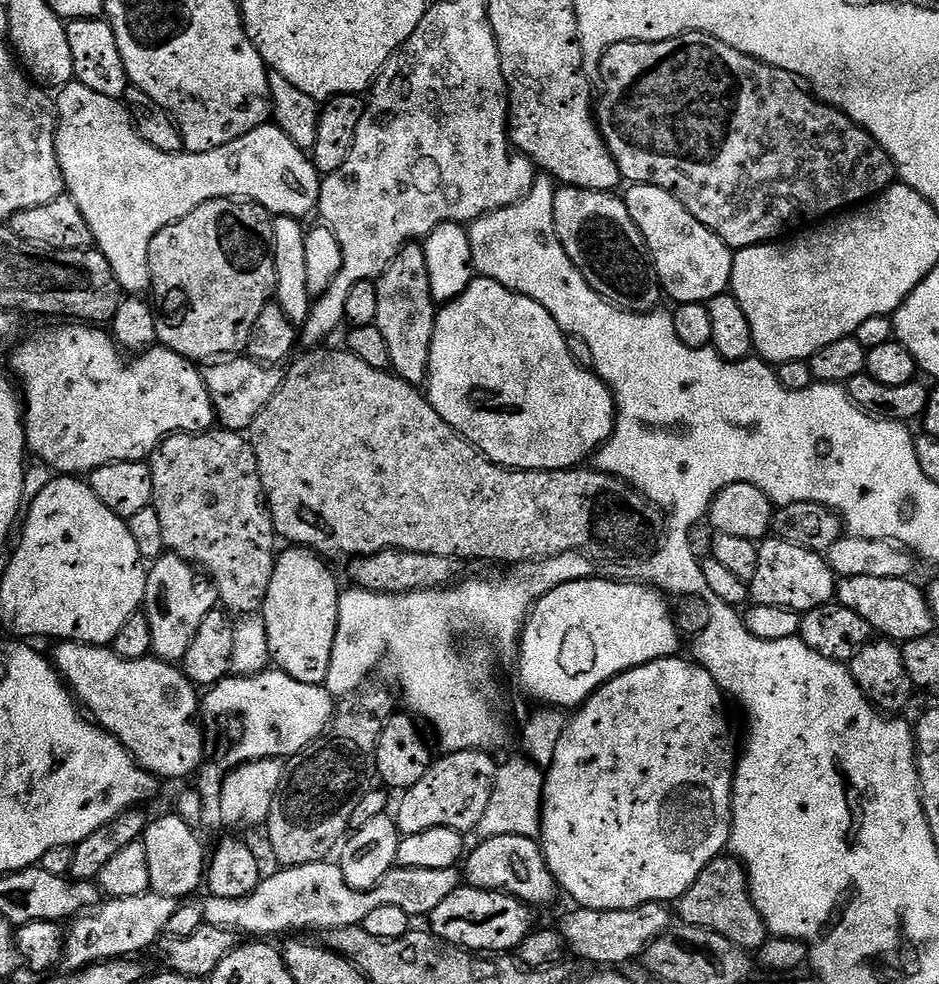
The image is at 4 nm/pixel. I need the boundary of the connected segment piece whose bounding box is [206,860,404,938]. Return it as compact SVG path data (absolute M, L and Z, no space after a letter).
M330 860L283 867L276 871L270 876L265 875L255 890L241 899L216 896L216 920L206 924L224 931L252 934L254 938L276 938L272 936L288 930L312 928L325 932L363 925L366 915L381 906L401 907L404 910L400 900L384 900L384 896L380 896L380 884L370 891L355 891L346 882L339 863Z

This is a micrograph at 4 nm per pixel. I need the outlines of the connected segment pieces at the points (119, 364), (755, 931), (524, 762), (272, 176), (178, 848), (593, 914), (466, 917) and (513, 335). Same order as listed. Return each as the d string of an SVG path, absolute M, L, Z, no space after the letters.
M88 322L61 324L64 324L61 328L34 333L10 352L11 375L22 393L27 451L31 455L33 452L36 455L33 457L53 473L79 477L114 462L144 462L167 436L177 432L206 432L217 423L216 408L204 385L201 369L193 361L169 348L153 346L133 355L132 364L127 364L120 345L105 329L104 332L100 329L103 327Z
M721 854L714 857L706 866L706 870L702 870L702 874L698 874L698 878L692 883L690 890L686 890L686 894L680 897L678 907L680 907L680 916L684 919L681 921L685 925L705 928L714 934L722 934L722 938L734 942L742 949L759 950L770 938L768 927L762 922L762 914L758 914L758 910L752 901L750 886L748 885L748 872L735 855Z
M521 757L512 758L504 764L502 762L496 769L495 788L491 794L490 806L486 808L476 831L481 839L504 836L532 839L539 837L545 773L531 759Z
M75 82L64 85L63 88L59 89L58 95L55 97L54 111L56 114L56 157L64 175L64 187L67 195L72 196L74 202L78 202L78 210L82 210L82 218L86 218L86 226L90 226L92 231L95 247L104 255L106 262L110 262L110 266L114 270L114 278L118 278L120 287L125 293L144 294L151 289L152 279L150 278L150 266L148 265L150 242L166 226L176 224L182 218L186 218L186 214L190 214L195 208L202 206L206 202L243 198L245 201L261 204L263 208L272 213L273 217L295 216L297 218L304 218L304 215L311 208L313 211L320 203L321 173L316 171L316 165L312 163L309 153L305 149L299 148L283 130L276 127L275 123L269 122L263 124L261 128L250 130L250 134L246 134L226 146L218 146L209 152L193 154L187 150L163 152L154 146L150 146L150 142L146 142L136 132L136 125L132 122L132 113L128 111L127 107L120 100L106 98L106 94L97 94L96 91L90 90L90 86L82 86Z
M180 815L160 816L151 821L147 830L144 831L142 843L146 850L146 866L150 866L150 889L162 894L166 898L174 898L178 902L192 898L196 891L201 891L206 880L206 852L204 856L204 844L200 836L195 832L189 821L183 820Z
M643 904L630 910L590 910L573 907L558 924L567 951L596 966L624 966L627 960L643 957L644 952L662 933L673 927L672 916L664 904Z
M461 886L446 898L432 911L430 917L430 931L439 940L445 940L447 944L457 944L460 948L469 948L471 952L507 952L519 949L520 943L528 937L528 933L533 931L532 916L529 905L523 900L516 899L506 892L487 892L481 888L469 888Z
M473 278L470 286L466 286L466 290L458 298L447 301L437 311L434 338L430 346L426 395L441 418L462 439L468 440L475 446L477 452L503 468L515 468L518 472L553 472L583 465L587 461L584 460L587 456L588 459L595 457L596 451L612 437L612 431L616 425L616 399L612 396L611 388L596 375L592 368L584 368L573 358L568 349L568 336L560 329L558 322L554 322L550 310L534 302L534 298L518 294L496 280Z

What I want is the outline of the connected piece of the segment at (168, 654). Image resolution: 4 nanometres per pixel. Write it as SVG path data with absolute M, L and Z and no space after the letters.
M165 554L147 569L148 581L142 605L142 615L150 622L151 655L157 660L169 662L183 661L198 626L218 607L216 587L212 581L196 567L186 562L181 556Z

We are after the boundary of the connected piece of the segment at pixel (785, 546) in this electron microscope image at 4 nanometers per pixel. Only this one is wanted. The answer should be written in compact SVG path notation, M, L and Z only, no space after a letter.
M768 538L758 547L758 570L750 582L752 604L782 606L798 613L833 603L838 577L821 553L794 546L779 538Z

